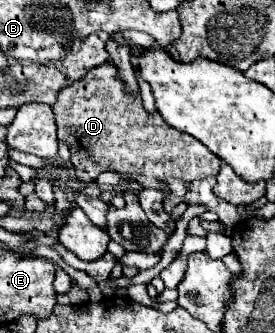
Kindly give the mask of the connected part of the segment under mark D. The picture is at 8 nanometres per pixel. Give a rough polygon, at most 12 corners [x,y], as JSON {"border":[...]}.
{"border":[[114,64],[52,110],[78,180],[216,176],[218,156],[124,92]]}

